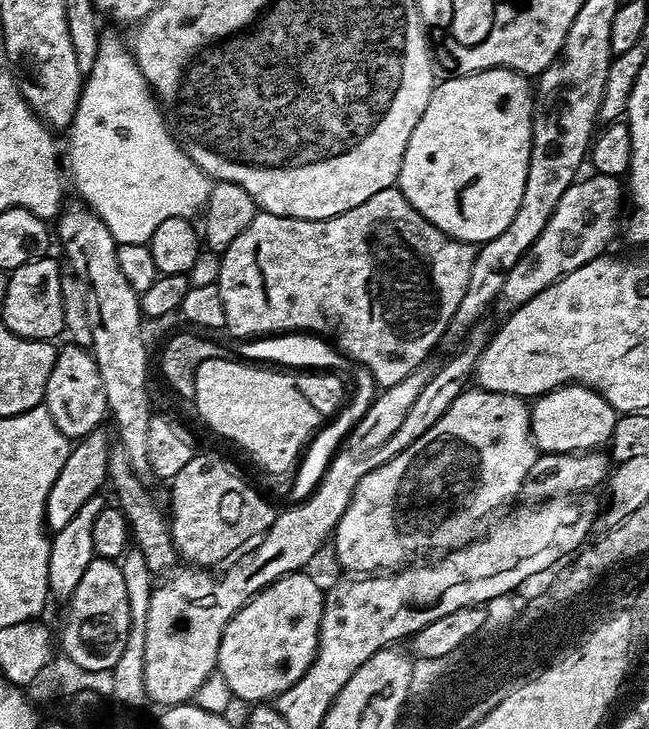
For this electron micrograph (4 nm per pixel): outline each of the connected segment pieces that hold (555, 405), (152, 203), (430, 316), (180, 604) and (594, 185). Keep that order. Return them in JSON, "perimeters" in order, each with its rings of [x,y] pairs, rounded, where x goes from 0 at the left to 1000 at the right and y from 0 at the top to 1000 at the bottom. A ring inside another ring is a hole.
{"perimeters":[[[[871,527],[838,543],[824,545],[818,556],[820,601],[827,616],[840,620],[909,620],[938,608],[952,567],[911,532],[894,527]]],[[[162,48],[156,53],[151,80],[145,85],[145,96],[128,111],[123,122],[123,139],[117,147],[114,162],[102,177],[102,185],[105,185],[105,236],[111,240],[112,255],[123,262],[122,273],[134,280],[143,291],[153,294],[157,305],[163,305],[163,310],[173,325],[179,328],[180,335],[227,335],[228,328],[237,321],[237,316],[243,316],[243,310],[250,310],[250,305],[256,305],[256,299],[280,299],[282,296],[296,299],[300,298],[299,294],[307,285],[310,289],[319,281],[320,269],[327,263],[328,248],[285,211],[284,202],[265,185],[265,178],[256,169],[248,144],[234,122],[228,119],[228,110],[210,88],[199,62],[193,56],[190,60],[179,49]]],[[[606,255],[595,261],[582,261],[558,283],[545,283],[515,299],[501,302],[467,302],[465,299],[447,299],[430,296],[414,291],[396,289],[394,296],[354,332],[354,337],[337,353],[339,380],[336,388],[342,403],[342,420],[348,420],[348,442],[345,450],[357,461],[367,464],[411,462],[414,458],[448,457],[451,453],[473,453],[481,458],[498,458],[508,464],[516,473],[536,491],[538,495],[562,503],[570,510],[587,534],[607,529],[607,524],[619,524],[635,510],[649,503],[647,499],[666,483],[672,471],[684,466],[684,455],[690,450],[693,436],[700,436],[700,425],[706,425],[706,414],[712,414],[712,403],[718,403],[718,387],[724,387],[724,365],[730,365],[733,340],[712,329],[703,329],[698,324],[689,324],[675,310],[669,310],[632,277],[616,265],[615,257]]],[[[743,449],[727,450],[707,473],[710,477],[672,512],[667,509],[661,514],[656,529],[650,529],[650,540],[638,546],[638,557],[632,557],[626,575],[616,580],[613,590],[607,590],[607,595],[601,595],[601,601],[595,601],[595,606],[589,606],[589,612],[556,620],[519,619],[479,680],[451,690],[439,702],[433,701],[411,730],[399,737],[398,745],[388,749],[396,752],[384,750],[371,756],[350,775],[351,785],[333,791],[334,786],[327,782],[277,776],[253,793],[260,796],[248,801],[245,797],[236,805],[231,842],[225,842],[222,931],[222,953],[233,964],[234,960],[245,968],[291,964],[311,936],[317,936],[317,930],[334,920],[336,886],[348,853],[354,853],[354,848],[361,848],[361,842],[379,831],[387,818],[398,816],[428,793],[473,781],[473,774],[492,760],[493,750],[504,741],[507,745],[516,731],[518,717],[527,711],[533,694],[539,694],[539,683],[552,661],[558,661],[570,645],[619,623],[626,612],[638,612],[638,606],[644,606],[644,601],[650,601],[650,595],[656,595],[656,590],[663,590],[663,584],[669,584],[669,579],[675,579],[675,573],[693,562],[693,551],[721,536],[733,513],[737,491],[755,465],[753,451]]],[[[911,239],[889,246],[878,254],[872,266],[860,272],[860,283],[847,294],[847,305],[841,305],[841,316],[798,354],[798,359],[780,376],[780,387],[767,407],[778,424],[787,425],[817,414],[823,403],[829,403],[854,387],[860,387],[878,370],[891,370],[891,365],[903,365],[918,351],[932,350],[937,333],[949,324],[949,311],[957,311],[955,278],[963,278],[965,258],[948,241]]]]}

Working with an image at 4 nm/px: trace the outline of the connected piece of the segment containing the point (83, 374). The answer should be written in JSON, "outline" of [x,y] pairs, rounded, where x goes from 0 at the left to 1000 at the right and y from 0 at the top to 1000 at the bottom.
{"outline":[[[109,469],[91,473],[83,508],[77,508],[77,520],[71,524],[66,558],[74,561],[77,573],[83,573],[83,584],[89,584],[89,590],[96,590],[96,595],[106,601],[137,598],[159,583],[154,580],[168,569],[163,529],[157,529],[157,513],[151,513],[148,494],[137,479],[122,477]]]}

